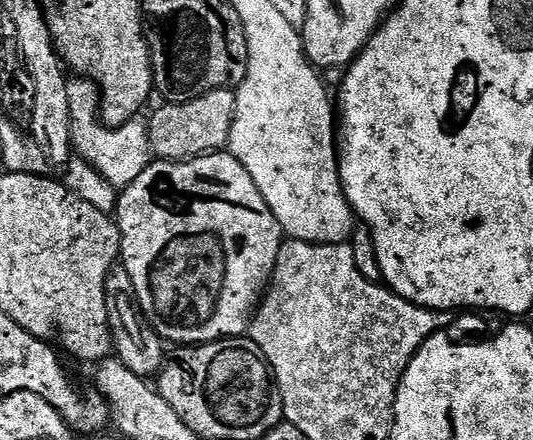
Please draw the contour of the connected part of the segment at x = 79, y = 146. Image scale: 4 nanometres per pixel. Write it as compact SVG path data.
M71 78L69 90L69 122L71 123L72 149L92 164L118 190L129 187L153 163L151 151L151 125L146 115L140 114L125 122L120 128L110 128L101 119L101 97L91 90L87 96L88 81Z

